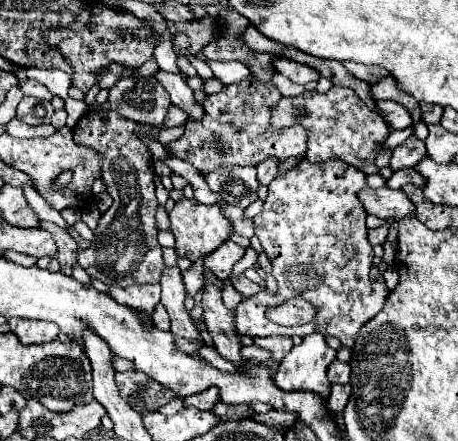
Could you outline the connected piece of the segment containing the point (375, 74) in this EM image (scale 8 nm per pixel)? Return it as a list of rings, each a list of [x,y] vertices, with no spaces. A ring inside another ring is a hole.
[[[343,63],[345,65],[345,69],[351,73],[351,75],[355,75],[357,79],[361,79],[361,81],[367,81],[369,85],[373,85],[373,83],[377,83],[379,79],[383,79],[385,75],[389,75],[387,71],[383,71],[379,65],[369,65],[369,67],[365,67],[365,65],[359,65],[359,63]]]

